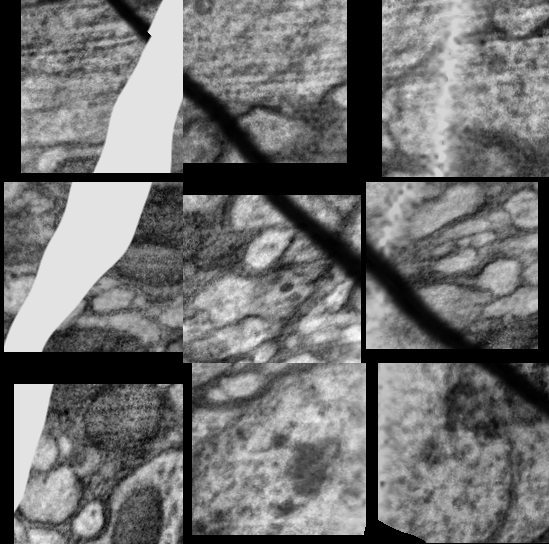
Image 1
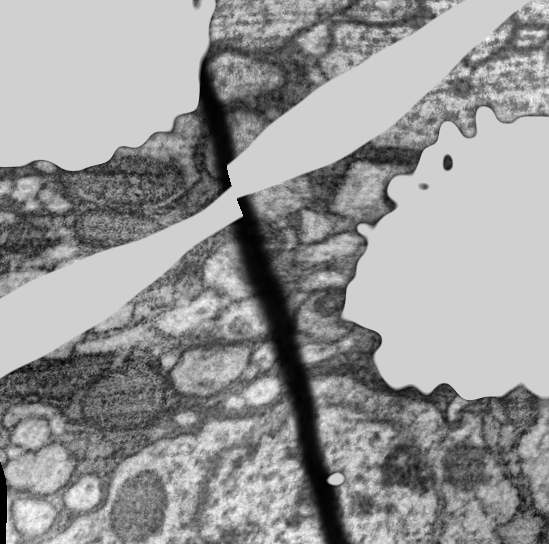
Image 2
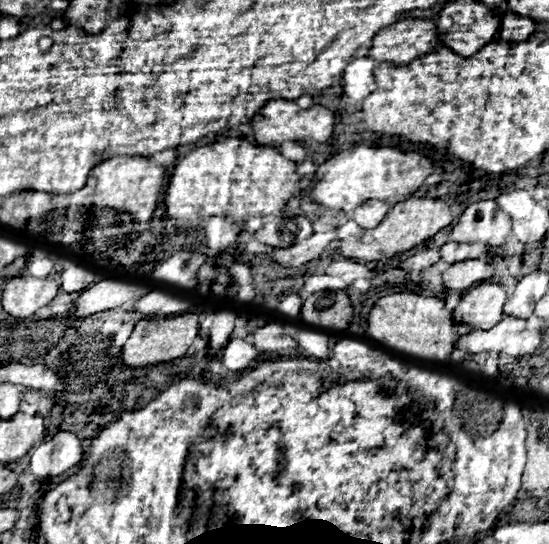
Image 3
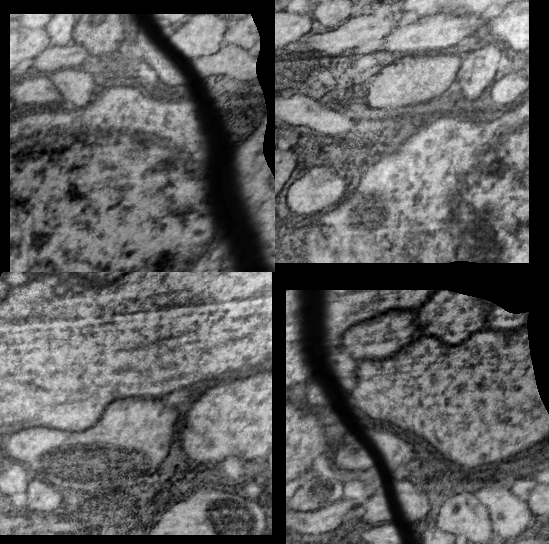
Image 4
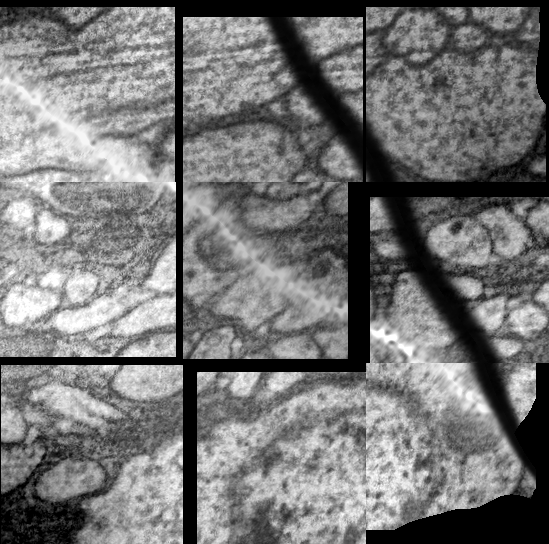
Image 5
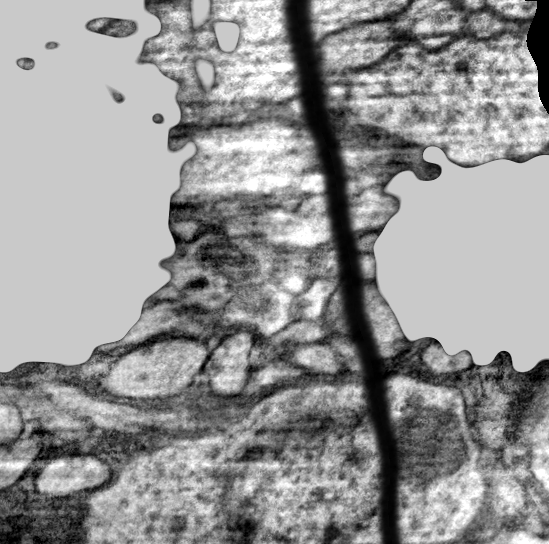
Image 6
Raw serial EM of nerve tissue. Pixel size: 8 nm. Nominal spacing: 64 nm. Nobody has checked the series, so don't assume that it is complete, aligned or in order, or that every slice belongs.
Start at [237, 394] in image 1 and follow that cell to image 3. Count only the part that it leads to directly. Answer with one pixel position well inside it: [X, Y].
[238, 355]

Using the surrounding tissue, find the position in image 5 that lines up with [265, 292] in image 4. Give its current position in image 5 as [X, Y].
[232, 47]

